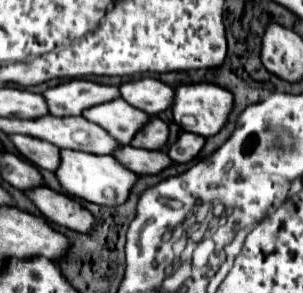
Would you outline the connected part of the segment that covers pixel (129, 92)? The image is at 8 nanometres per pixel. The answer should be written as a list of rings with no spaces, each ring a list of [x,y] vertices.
[[[140,78],[134,82],[126,82],[120,86],[122,98],[138,110],[148,112],[150,116],[158,116],[160,112],[172,108],[174,104],[174,88],[154,80],[154,78]]]

